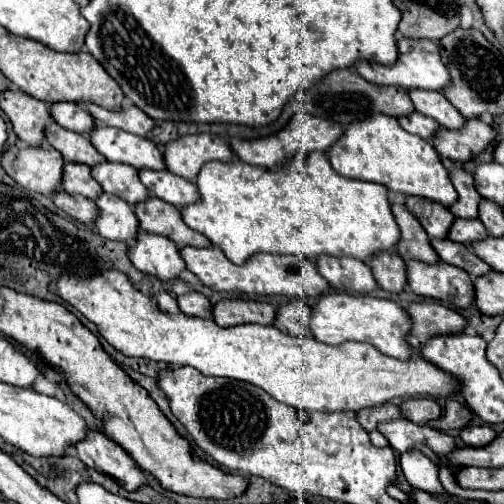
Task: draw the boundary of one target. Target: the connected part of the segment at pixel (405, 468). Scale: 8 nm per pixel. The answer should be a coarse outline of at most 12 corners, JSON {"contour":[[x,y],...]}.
{"contour":[[418,450],[400,456],[400,468],[412,488],[446,494],[438,466]]}

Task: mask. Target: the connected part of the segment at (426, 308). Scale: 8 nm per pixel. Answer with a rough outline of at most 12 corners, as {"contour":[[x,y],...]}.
{"contour":[[412,302],[410,344],[462,332],[466,320],[440,302]]}

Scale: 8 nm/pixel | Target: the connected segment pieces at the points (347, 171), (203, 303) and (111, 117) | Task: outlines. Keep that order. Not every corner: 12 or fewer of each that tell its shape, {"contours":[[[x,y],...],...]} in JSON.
{"contours":[[[394,116],[348,124],[326,150],[346,178],[450,206],[434,146]],[[200,292],[178,296],[188,316],[212,316],[210,300]],[[80,104],[98,124],[146,136],[154,126],[134,104],[118,110]]]}

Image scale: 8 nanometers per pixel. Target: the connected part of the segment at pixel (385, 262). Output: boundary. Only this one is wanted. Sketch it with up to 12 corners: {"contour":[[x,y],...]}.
{"contour":[[380,252],[370,262],[380,288],[402,292],[406,264],[400,254]]}

